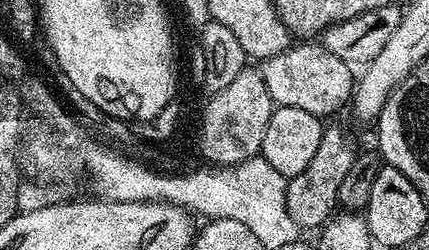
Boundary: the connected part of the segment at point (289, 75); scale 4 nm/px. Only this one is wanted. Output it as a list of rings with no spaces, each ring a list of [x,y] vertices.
[[[301,41],[291,45],[283,53],[275,53],[275,57],[260,60],[259,70],[267,93],[277,107],[303,109],[318,117],[333,115],[341,106],[350,102],[355,88],[355,71],[335,53],[327,53],[327,49],[317,41]]]

